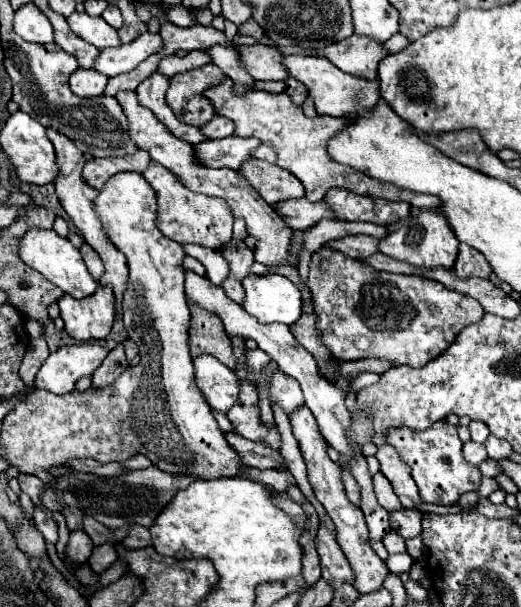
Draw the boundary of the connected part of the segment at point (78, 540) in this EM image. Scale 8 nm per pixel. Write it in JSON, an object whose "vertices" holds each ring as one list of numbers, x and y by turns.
{"vertices":[[83,528,73,530,71,538,69,538,69,544,67,544,67,556,73,562,81,562,83,564,83,562,89,560,91,550,93,550,93,540,89,538,89,534]]}

